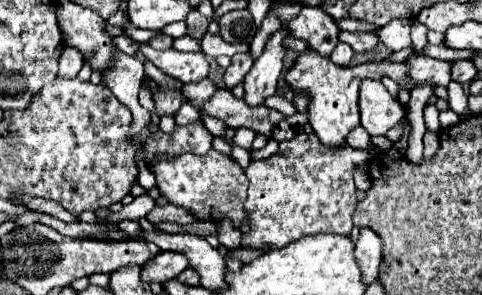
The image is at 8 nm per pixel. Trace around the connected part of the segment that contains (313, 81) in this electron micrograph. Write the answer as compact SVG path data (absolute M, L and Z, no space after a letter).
M312 48L304 50L294 66L286 72L286 82L292 88L292 92L304 92L310 98L308 104L308 124L314 128L316 136L320 138L322 144L330 144L330 146L340 146L344 144L348 132L352 128L356 128L360 124L358 120L358 86L362 82L364 76L390 76L400 88L406 88L410 74L408 74L408 66L390 62L390 60L382 60L382 62L364 62L358 66L350 66L350 68L342 68L338 64L334 64L328 56L322 56L318 52L314 52Z

